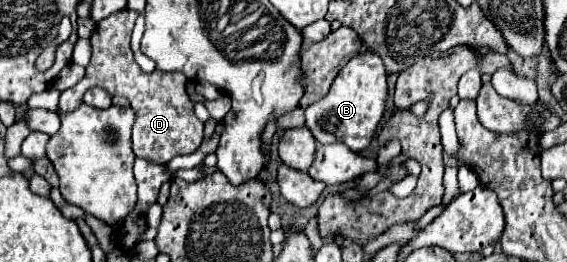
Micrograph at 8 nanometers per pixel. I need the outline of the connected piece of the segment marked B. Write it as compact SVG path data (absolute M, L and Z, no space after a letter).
M364 51L352 57L350 63L338 73L336 81L332 83L330 91L316 103L306 109L306 127L312 131L318 143L344 143L352 151L364 151L374 133L378 123L384 117L388 99L388 83L386 83L386 69L376 53Z

